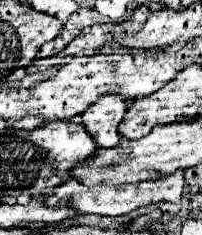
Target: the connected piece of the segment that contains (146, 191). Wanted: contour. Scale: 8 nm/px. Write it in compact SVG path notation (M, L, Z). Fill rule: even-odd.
M184 169L174 171L172 175L166 177L156 177L156 179L146 179L138 183L122 183L122 185L84 185L78 179L68 179L60 187L56 187L56 193L44 199L44 205L60 205L62 201L68 199L68 205L74 207L78 213L96 213L96 215L126 215L138 207L158 203L158 201L172 201L178 203L182 197L182 187L184 187Z

